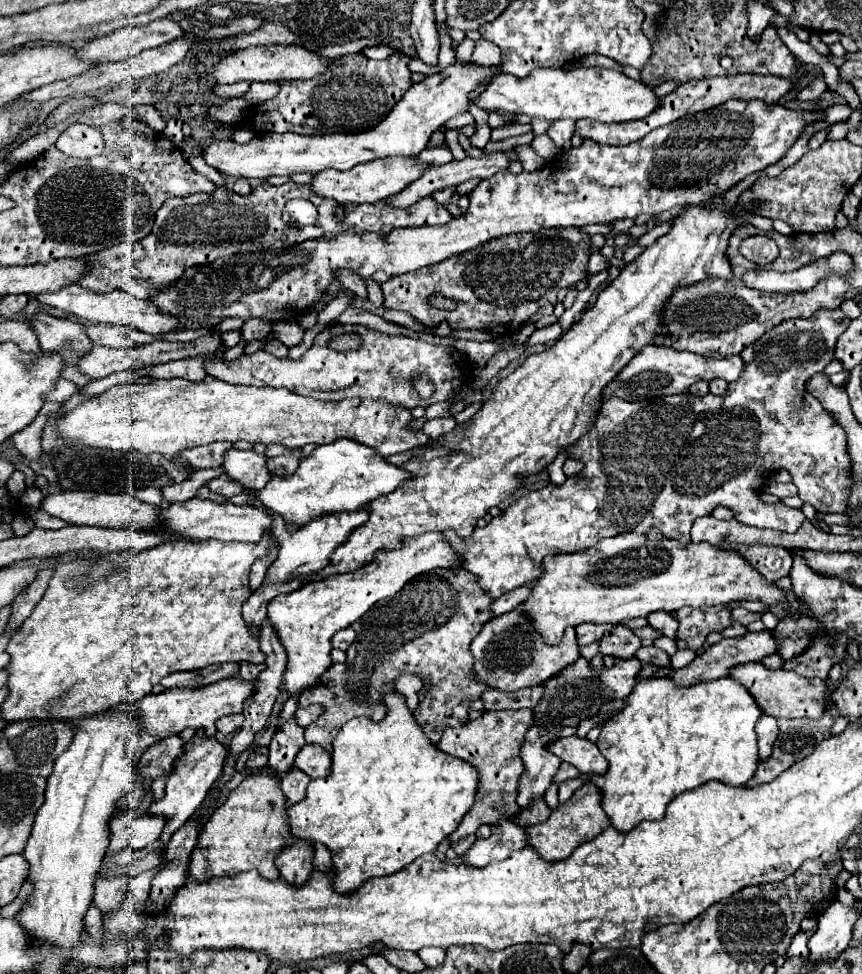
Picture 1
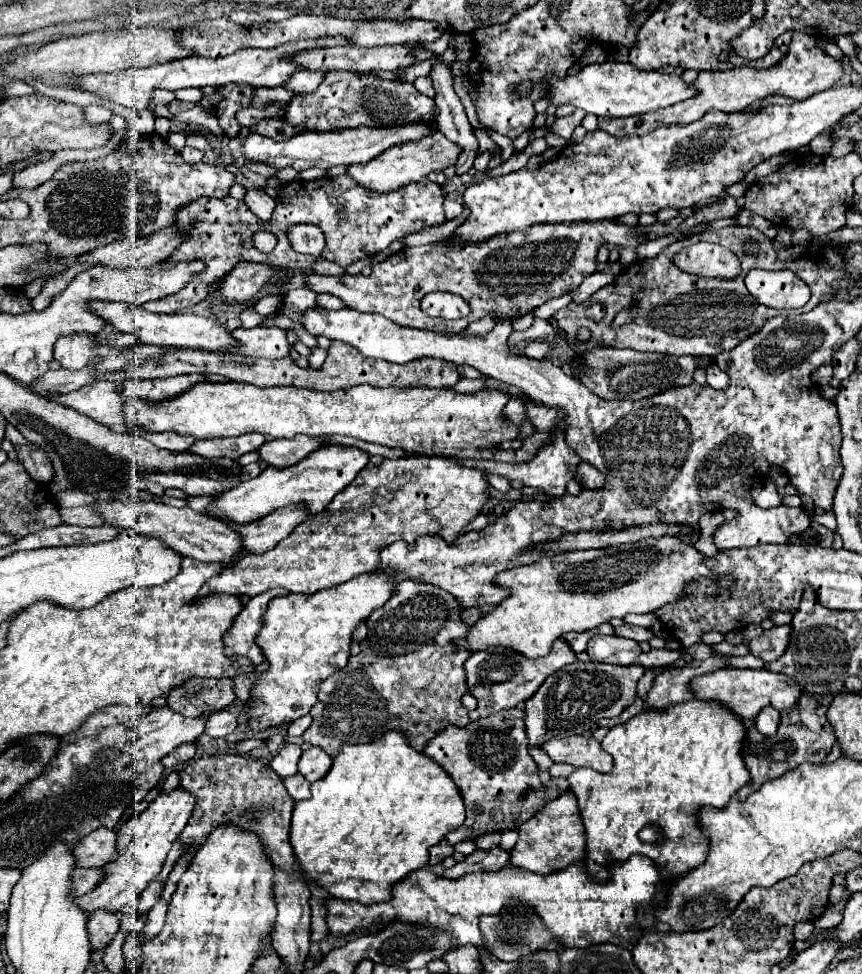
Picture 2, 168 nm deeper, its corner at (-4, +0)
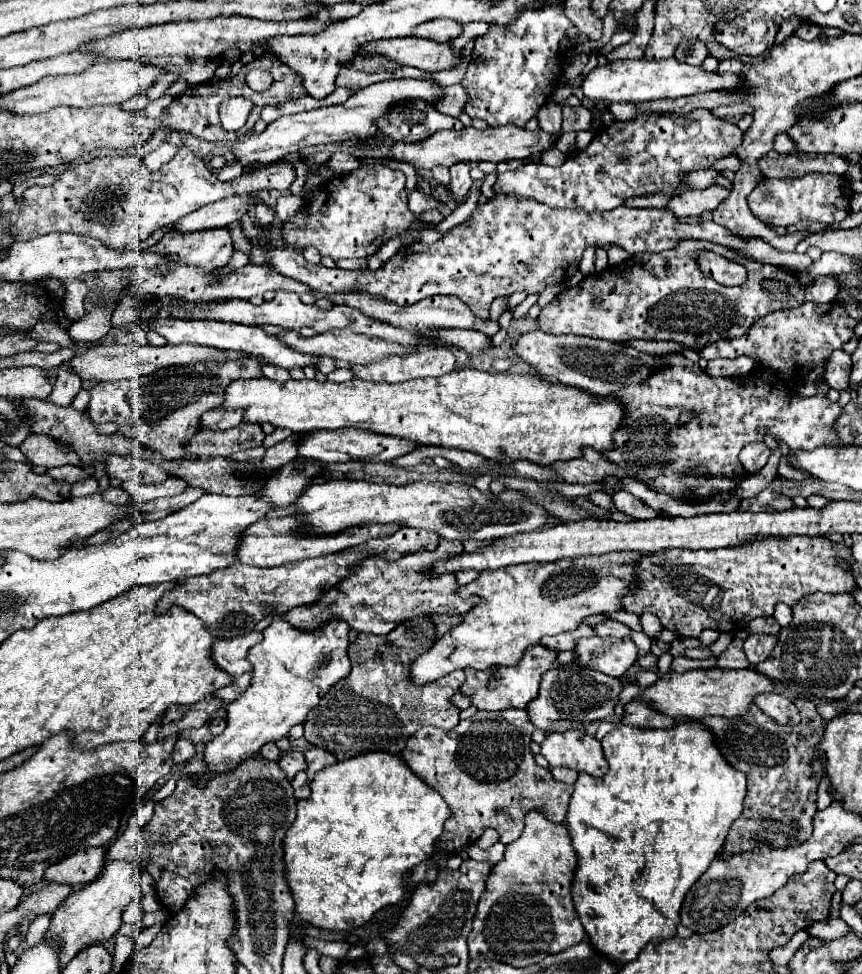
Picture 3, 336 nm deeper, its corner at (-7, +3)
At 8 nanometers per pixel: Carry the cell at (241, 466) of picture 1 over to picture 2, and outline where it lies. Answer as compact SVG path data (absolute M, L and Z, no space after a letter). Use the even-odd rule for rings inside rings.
M296 436L296 440L270 440L260 448L260 460L278 468L300 462L308 452L322 448L328 444L328 438L312 438L312 436Z

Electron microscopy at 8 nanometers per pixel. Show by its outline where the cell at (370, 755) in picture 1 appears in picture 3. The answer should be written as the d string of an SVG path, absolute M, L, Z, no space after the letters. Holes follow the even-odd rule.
M369 751L319 771L311 781L309 799L297 801L297 819L283 841L297 917L315 927L353 931L371 921L379 909L399 903L407 893L411 869L431 857L435 839L449 817L451 809L445 799L415 775L399 755Z

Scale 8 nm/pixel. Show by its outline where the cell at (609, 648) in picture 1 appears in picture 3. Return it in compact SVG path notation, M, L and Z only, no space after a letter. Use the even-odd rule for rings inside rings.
M599 635L579 641L575 655L581 665L613 675L623 677L627 669L637 661L637 645L627 639L601 639Z

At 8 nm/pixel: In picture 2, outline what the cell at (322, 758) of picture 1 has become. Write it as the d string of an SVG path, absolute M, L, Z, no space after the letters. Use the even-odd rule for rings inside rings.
M312 746L306 752L302 752L300 762L298 762L298 772L308 782L316 782L328 774L330 766L332 766L332 758L324 750Z

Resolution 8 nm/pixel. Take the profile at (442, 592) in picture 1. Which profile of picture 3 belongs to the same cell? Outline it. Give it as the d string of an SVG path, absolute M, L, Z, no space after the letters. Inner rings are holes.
M415 615L385 637L359 633L357 641L349 647L351 673L333 685L319 705L309 711L305 719L305 739L343 761L367 751L401 753L407 739L423 725L453 729L459 723L461 709L451 703L451 697L463 685L465 673L453 671L425 685L415 685L409 673L415 655L433 647L435 641L437 631L431 615Z

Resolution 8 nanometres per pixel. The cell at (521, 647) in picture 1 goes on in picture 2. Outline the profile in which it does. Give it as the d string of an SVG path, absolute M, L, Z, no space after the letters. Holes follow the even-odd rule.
M556 640L552 644L552 650L548 656L544 658L524 658L516 652L496 652L496 650L484 650L484 652L476 652L472 654L466 664L466 686L468 692L478 700L478 712L480 716L490 716L498 710L504 708L514 708L514 706L522 706L528 698L532 698L532 694L536 692L536 688L540 688L540 684L546 680L548 674L560 670L566 664L576 662L574 652L570 650L570 646L564 640Z

